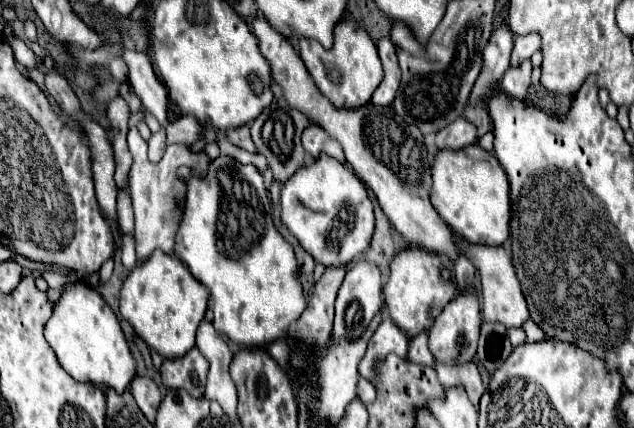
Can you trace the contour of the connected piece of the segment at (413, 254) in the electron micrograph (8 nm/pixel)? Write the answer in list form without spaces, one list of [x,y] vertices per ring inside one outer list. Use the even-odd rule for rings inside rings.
[[[407,247],[399,251],[391,263],[391,273],[383,285],[385,305],[391,313],[391,319],[407,335],[427,331],[433,325],[437,313],[457,295],[457,283],[453,279],[453,261],[445,255],[429,253],[421,247]]]

